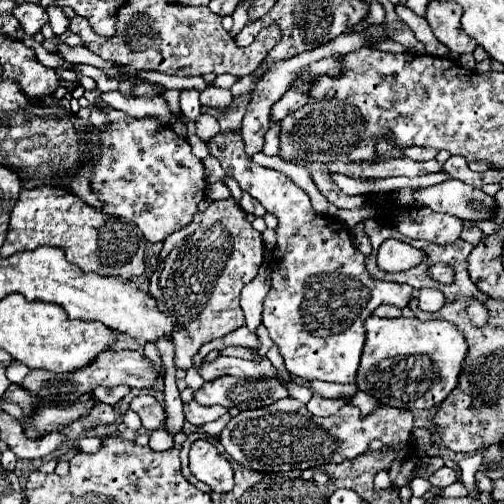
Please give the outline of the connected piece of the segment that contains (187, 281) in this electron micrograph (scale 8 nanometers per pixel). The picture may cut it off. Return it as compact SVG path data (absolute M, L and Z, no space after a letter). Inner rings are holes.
M232 196L212 202L204 212L194 216L190 226L166 238L158 268L150 278L150 294L158 300L162 312L178 318L180 330L172 336L176 346L176 368L188 370L202 344L244 326L240 292L258 274L264 260L262 252L262 236L246 222L246 212Z

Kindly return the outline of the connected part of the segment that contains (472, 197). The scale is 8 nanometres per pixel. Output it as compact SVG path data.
M448 178L430 188L420 188L414 196L434 212L446 212L460 220L480 222L492 220L496 214L496 200L492 196L456 178Z

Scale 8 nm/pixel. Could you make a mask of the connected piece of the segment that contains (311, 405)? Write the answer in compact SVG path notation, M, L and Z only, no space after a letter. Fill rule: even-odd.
M314 396L308 402L308 410L312 416L332 416L340 410L340 406L344 404L344 400L328 400L322 396Z

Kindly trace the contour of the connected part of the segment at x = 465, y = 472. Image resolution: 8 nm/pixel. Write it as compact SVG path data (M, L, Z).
M464 456L460 462L458 462L460 470L462 470L462 480L464 480L464 486L468 488L470 496L476 496L478 490L474 488L474 474L480 470L482 466L482 456Z

